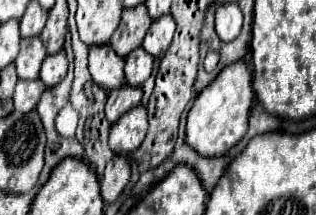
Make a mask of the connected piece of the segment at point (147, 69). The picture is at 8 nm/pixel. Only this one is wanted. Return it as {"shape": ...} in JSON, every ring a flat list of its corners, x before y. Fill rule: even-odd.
{"shape":[[142,47,134,49,128,57,126,57,126,83,128,85,142,85,150,73,152,73,152,65,154,65,154,57,150,53,146,53]]}

